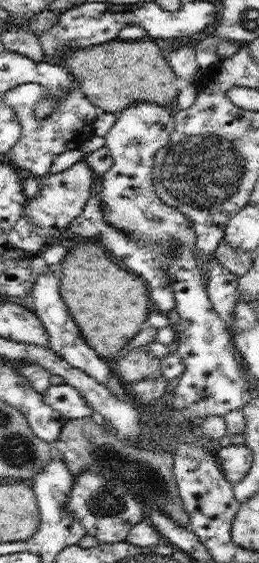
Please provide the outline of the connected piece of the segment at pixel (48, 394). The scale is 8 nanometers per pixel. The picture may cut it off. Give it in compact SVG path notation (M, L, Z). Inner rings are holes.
M50 385L44 392L44 402L55 411L64 415L67 420L95 416L88 403L72 385Z

